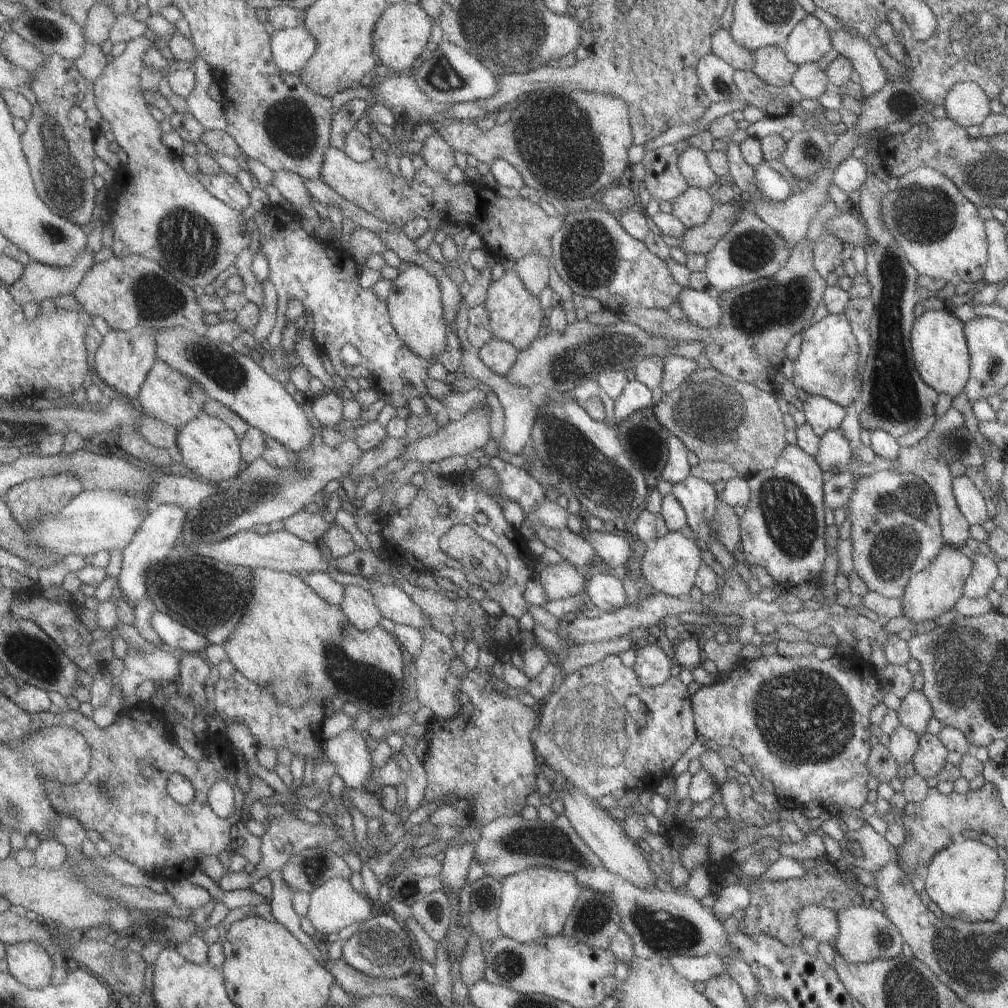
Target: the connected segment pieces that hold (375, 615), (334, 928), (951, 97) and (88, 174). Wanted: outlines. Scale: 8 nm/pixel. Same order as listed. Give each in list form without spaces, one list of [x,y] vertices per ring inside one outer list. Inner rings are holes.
[[[347,586],[342,610],[359,630],[381,627],[384,616],[372,592],[362,586]]]
[[[336,878],[322,884],[311,893],[312,901],[310,902],[310,910],[306,917],[310,919],[314,928],[328,936],[332,933],[340,933],[345,931],[347,927],[352,924],[364,924],[369,919],[372,919],[372,912],[374,912],[373,902],[366,894],[360,894],[350,880],[346,878]]]
[[[964,81],[954,84],[946,92],[942,105],[946,111],[946,118],[950,118],[960,128],[967,129],[982,124],[991,114],[990,102],[978,84]]]
[[[60,55],[52,56],[46,64],[42,64],[40,70],[32,70],[32,74],[34,74],[34,83],[30,88],[32,89],[32,92],[36,94],[37,104],[34,106],[34,116],[30,118],[27,130],[23,134],[23,141],[25,142],[25,152],[29,156],[29,162],[33,169],[34,179],[37,182],[37,190],[46,204],[48,204],[57,214],[60,214],[60,216],[64,216],[64,218],[68,218],[81,226],[84,226],[85,224],[91,225],[91,222],[94,220],[94,210],[96,210],[96,196],[98,196],[98,192],[100,191],[96,188],[96,184],[94,184],[94,178],[96,178],[97,174],[96,164],[94,164],[97,157],[96,144],[99,134],[106,128],[104,116],[102,116],[102,112],[100,112],[100,108],[98,108],[98,104],[96,104],[95,84],[94,82],[90,82],[85,76],[82,76],[75,62],[70,62],[70,60],[66,60],[66,58],[62,58]],[[76,106],[81,107],[88,116],[87,121],[80,126],[74,124],[74,122],[70,120],[70,112],[72,112]]]

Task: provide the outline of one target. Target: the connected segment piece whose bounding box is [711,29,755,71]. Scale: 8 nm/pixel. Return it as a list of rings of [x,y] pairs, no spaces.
[[[721,29],[711,38],[711,53],[724,60],[731,68],[752,71],[755,57],[732,38],[728,30]]]

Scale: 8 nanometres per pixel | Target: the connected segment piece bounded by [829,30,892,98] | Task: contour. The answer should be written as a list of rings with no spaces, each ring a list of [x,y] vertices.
[[[829,30],[832,47],[845,55],[851,62],[853,70],[860,75],[859,85],[863,98],[876,94],[891,79],[884,66],[876,58],[875,49],[862,37],[852,36],[847,30]]]

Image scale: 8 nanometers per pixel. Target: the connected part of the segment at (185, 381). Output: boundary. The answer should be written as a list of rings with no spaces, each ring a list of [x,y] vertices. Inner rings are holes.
[[[164,360],[157,361],[153,371],[150,372],[145,388],[139,396],[145,414],[168,422],[180,430],[198,419],[205,412],[210,400],[210,396],[208,396],[208,392],[202,386],[200,380],[194,380],[186,372],[178,372],[176,368],[172,368]]]

